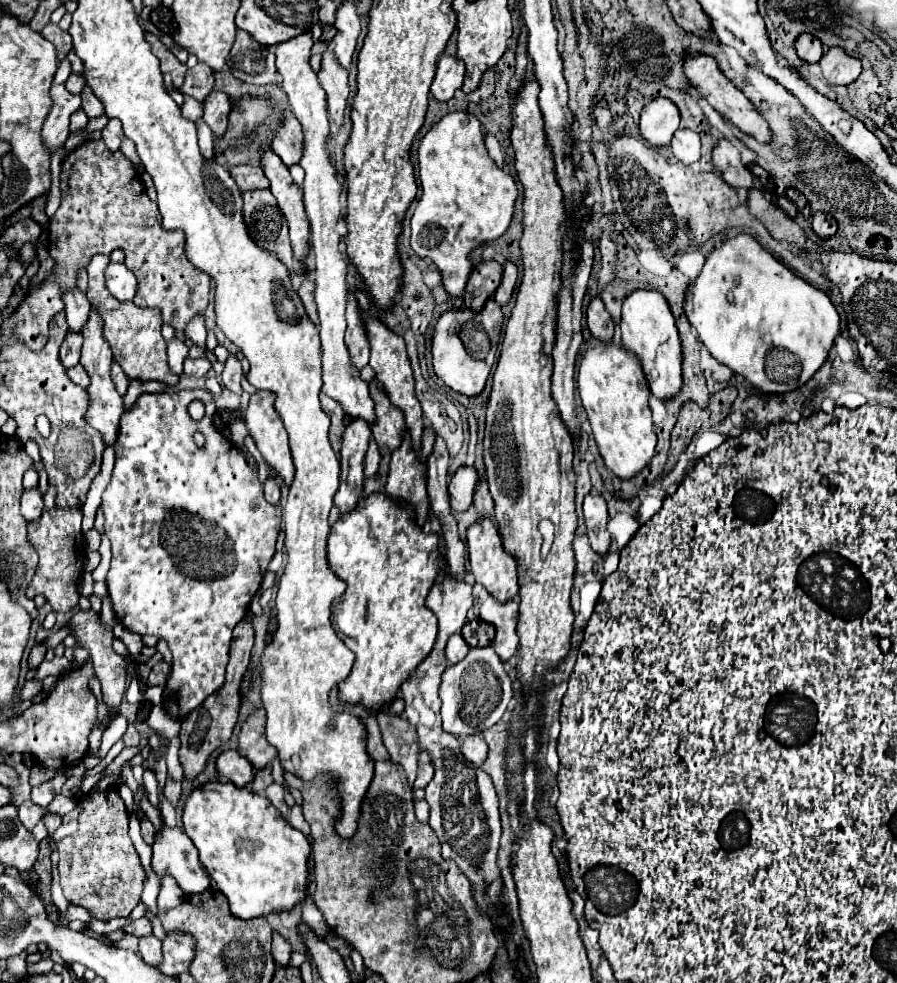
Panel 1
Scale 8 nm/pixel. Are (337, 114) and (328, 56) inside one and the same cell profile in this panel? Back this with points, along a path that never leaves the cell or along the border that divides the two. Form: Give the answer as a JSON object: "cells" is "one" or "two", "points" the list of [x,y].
{"cells":"one","points":[[339,113]]}

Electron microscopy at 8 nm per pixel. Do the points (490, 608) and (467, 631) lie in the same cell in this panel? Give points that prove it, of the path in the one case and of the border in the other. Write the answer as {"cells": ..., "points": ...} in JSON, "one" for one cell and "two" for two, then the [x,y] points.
{"cells":"two","points":[[479,617],[482,620],[485,620],[486,622],[493,624],[493,627],[495,627],[495,638],[493,641],[493,645]]}

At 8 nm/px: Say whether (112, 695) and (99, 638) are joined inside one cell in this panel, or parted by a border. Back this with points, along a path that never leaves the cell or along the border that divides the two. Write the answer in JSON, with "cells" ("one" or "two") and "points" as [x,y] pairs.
{"cells":"one","points":[[102,652]]}

